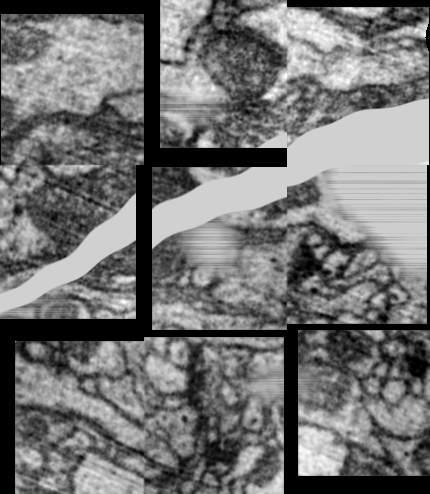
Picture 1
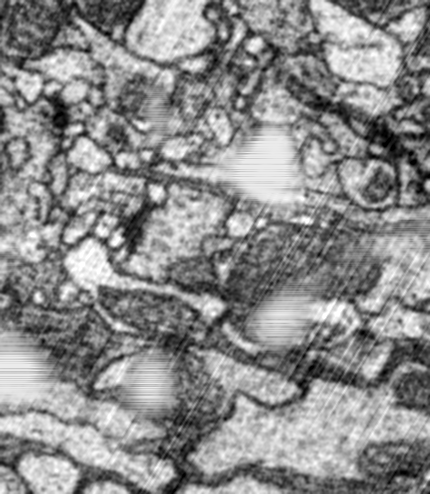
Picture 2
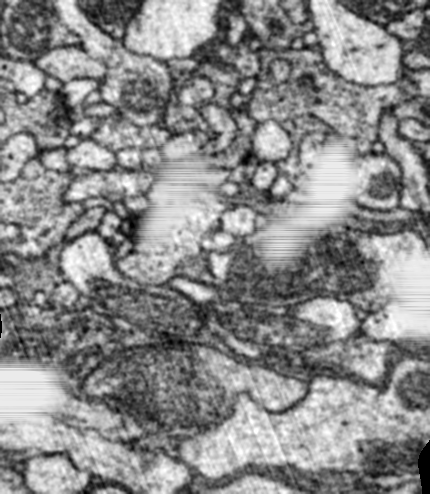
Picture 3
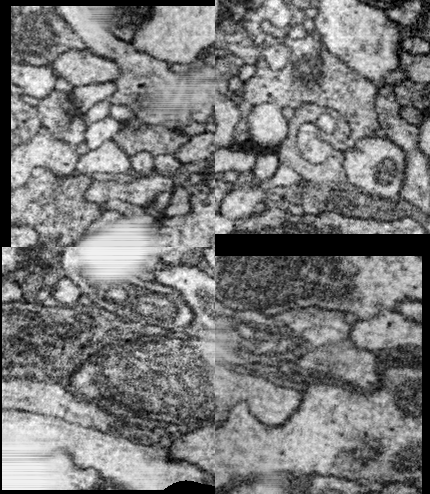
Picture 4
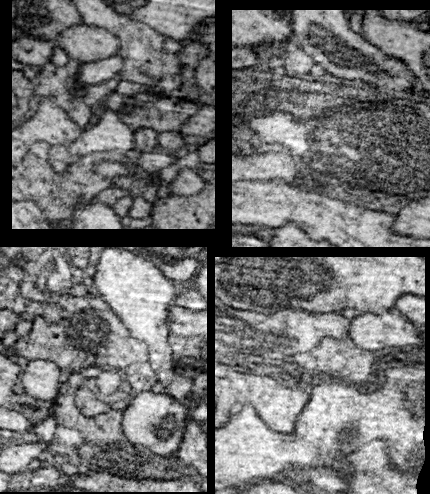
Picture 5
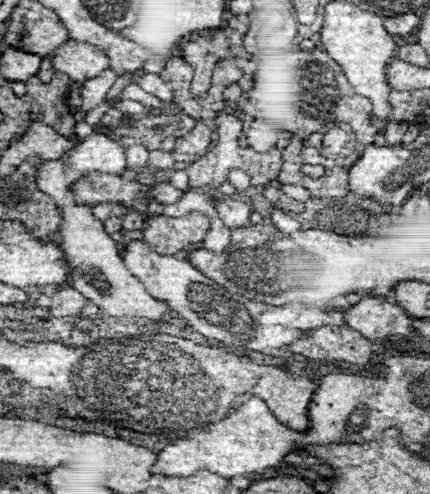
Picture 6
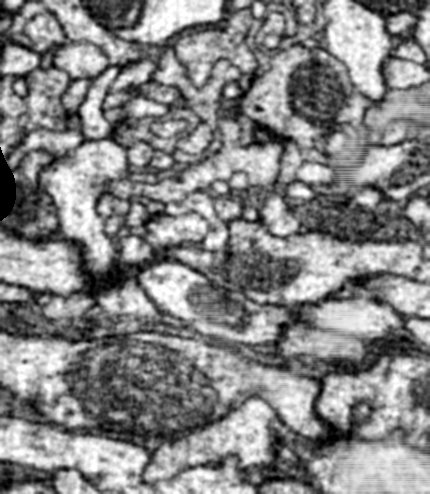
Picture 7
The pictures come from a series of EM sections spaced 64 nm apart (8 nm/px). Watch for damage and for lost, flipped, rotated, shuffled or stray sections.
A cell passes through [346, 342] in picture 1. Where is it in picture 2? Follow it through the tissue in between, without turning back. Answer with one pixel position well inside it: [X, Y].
[111, 130]

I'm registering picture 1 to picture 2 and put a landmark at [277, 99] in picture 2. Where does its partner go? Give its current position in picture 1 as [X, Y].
[179, 436]

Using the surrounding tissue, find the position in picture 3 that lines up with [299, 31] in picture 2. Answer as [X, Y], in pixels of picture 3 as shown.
[299, 31]

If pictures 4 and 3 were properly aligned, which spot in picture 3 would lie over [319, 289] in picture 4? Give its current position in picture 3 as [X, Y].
[327, 280]

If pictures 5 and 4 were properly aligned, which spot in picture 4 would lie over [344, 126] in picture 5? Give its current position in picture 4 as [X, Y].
[113, 358]

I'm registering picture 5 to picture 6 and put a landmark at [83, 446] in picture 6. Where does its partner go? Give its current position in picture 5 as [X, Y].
[315, 209]

